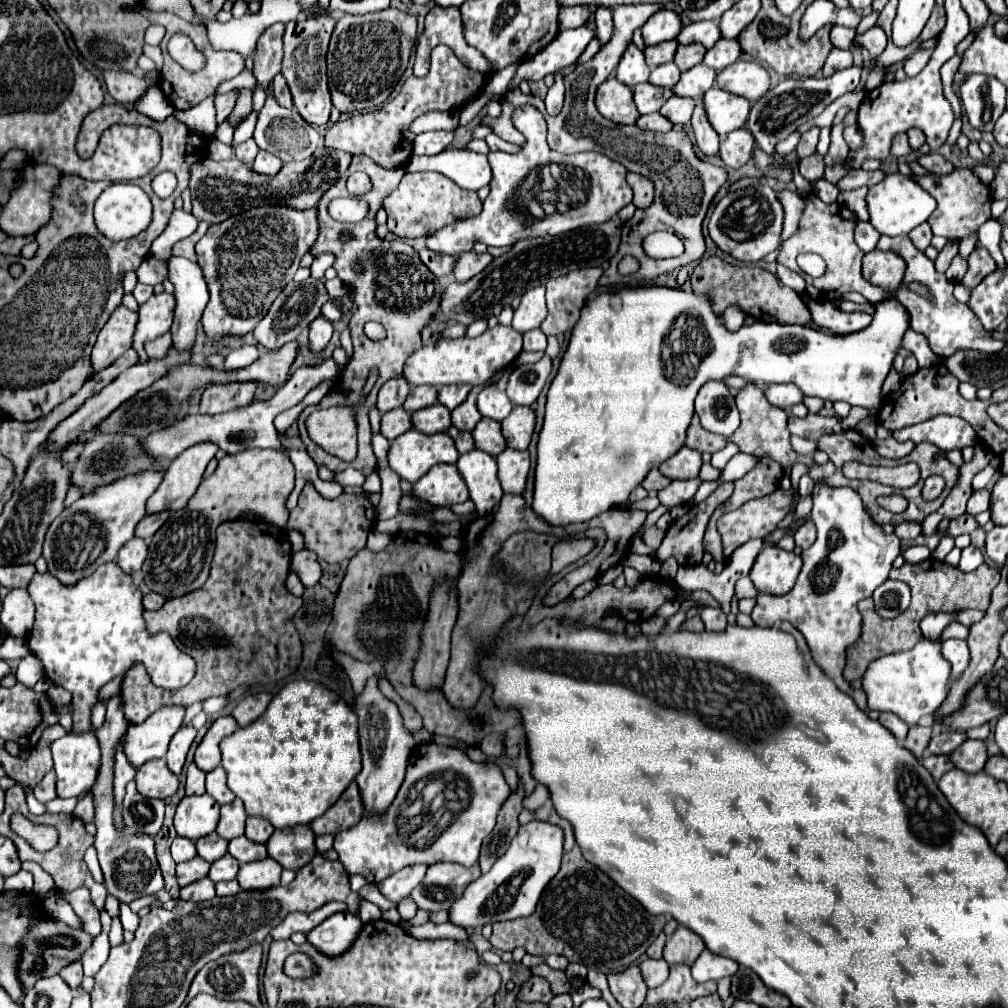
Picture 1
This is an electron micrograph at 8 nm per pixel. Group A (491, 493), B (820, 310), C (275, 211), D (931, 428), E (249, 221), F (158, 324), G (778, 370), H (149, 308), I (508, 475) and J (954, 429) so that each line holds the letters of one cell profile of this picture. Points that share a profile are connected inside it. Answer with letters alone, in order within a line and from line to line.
A
B
C E
D J
F H
G
I

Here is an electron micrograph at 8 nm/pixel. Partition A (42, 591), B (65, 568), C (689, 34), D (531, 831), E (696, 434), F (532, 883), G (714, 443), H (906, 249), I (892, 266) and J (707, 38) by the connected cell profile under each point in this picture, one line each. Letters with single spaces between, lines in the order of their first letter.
A
B
C J
D F
E G
H
I

